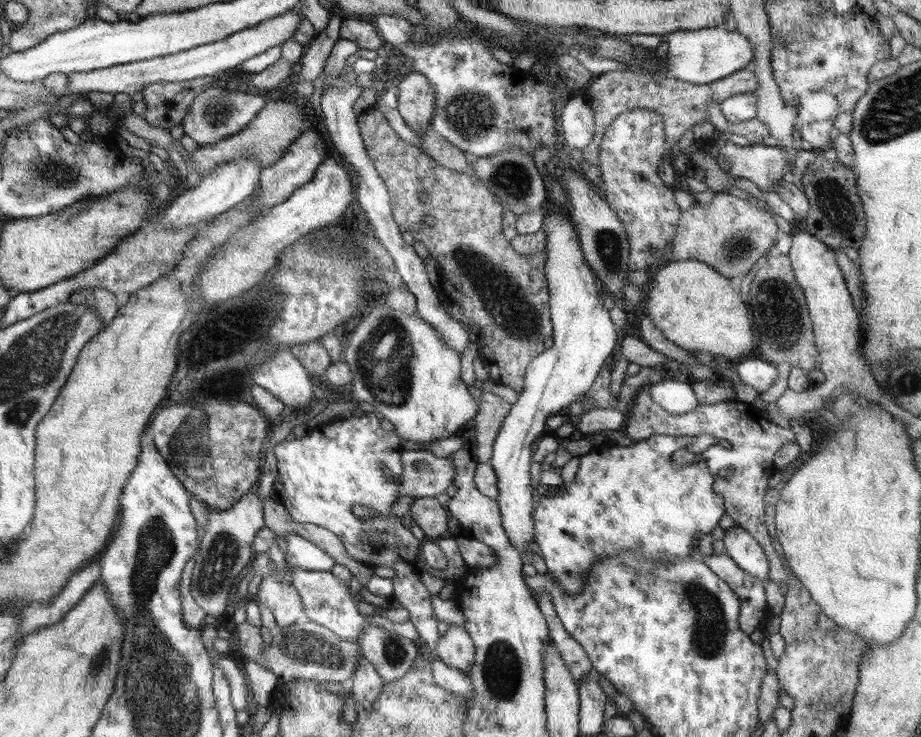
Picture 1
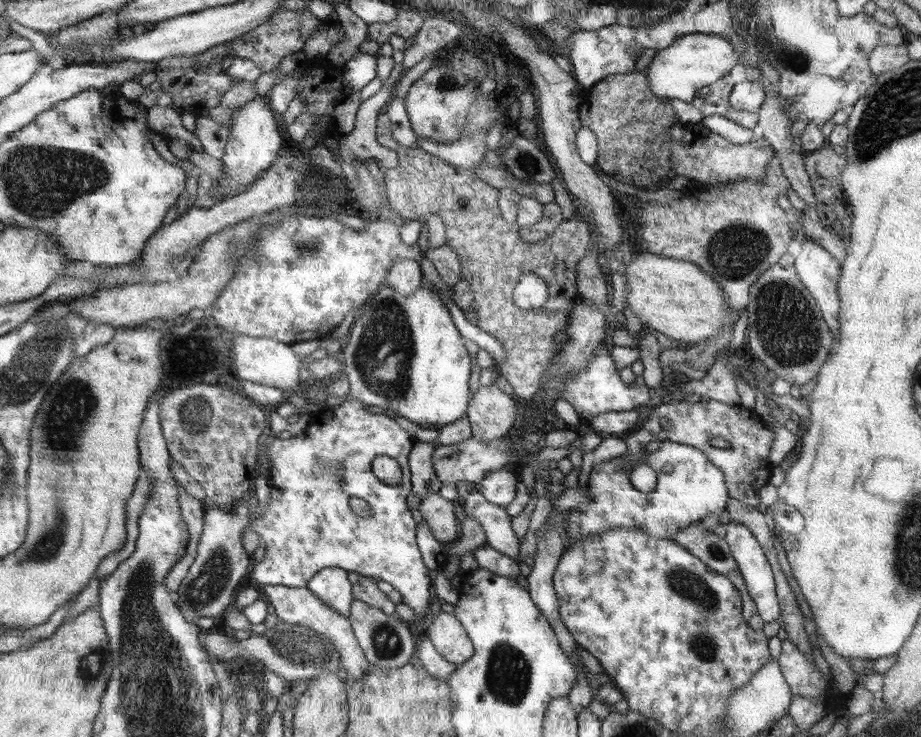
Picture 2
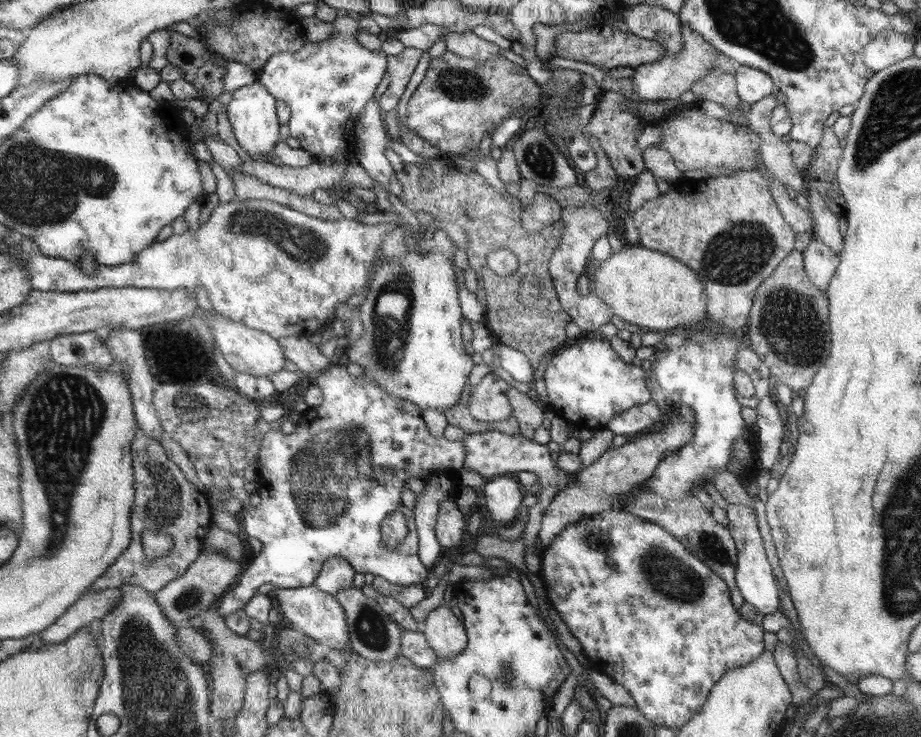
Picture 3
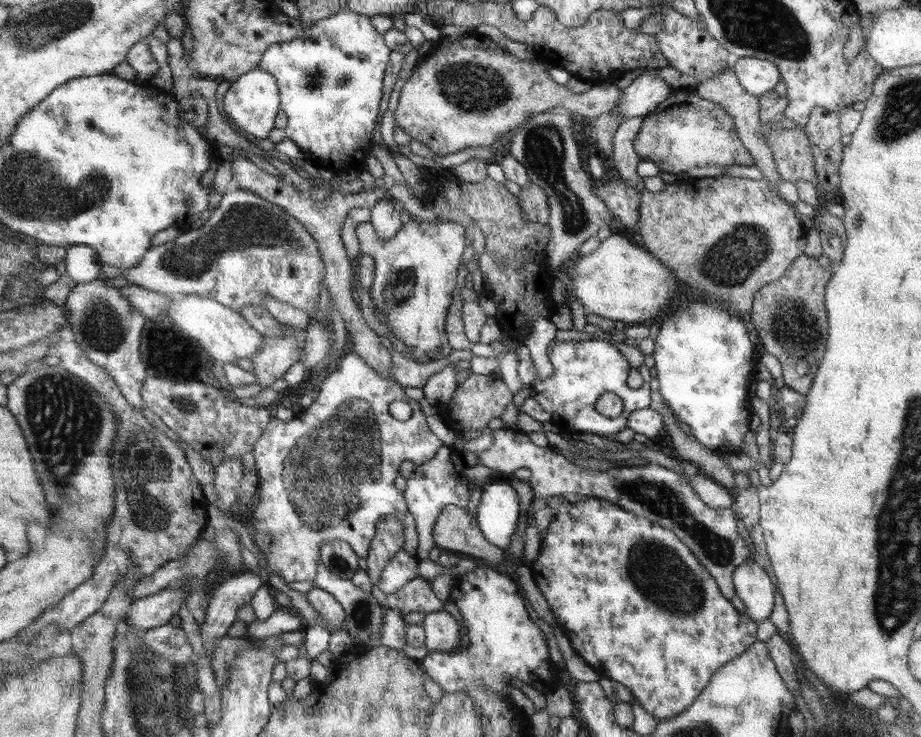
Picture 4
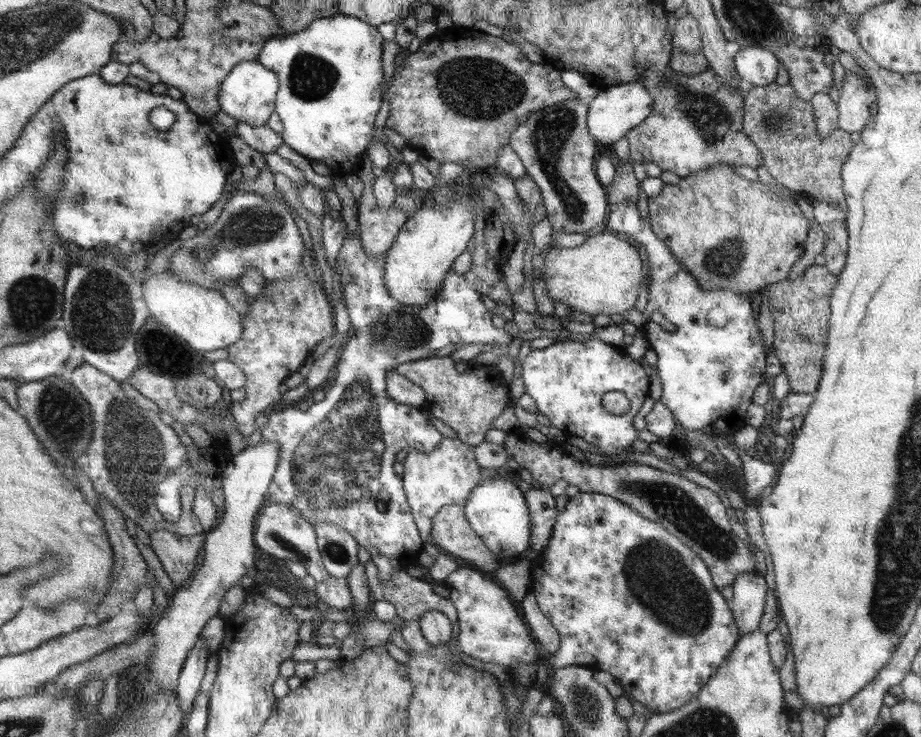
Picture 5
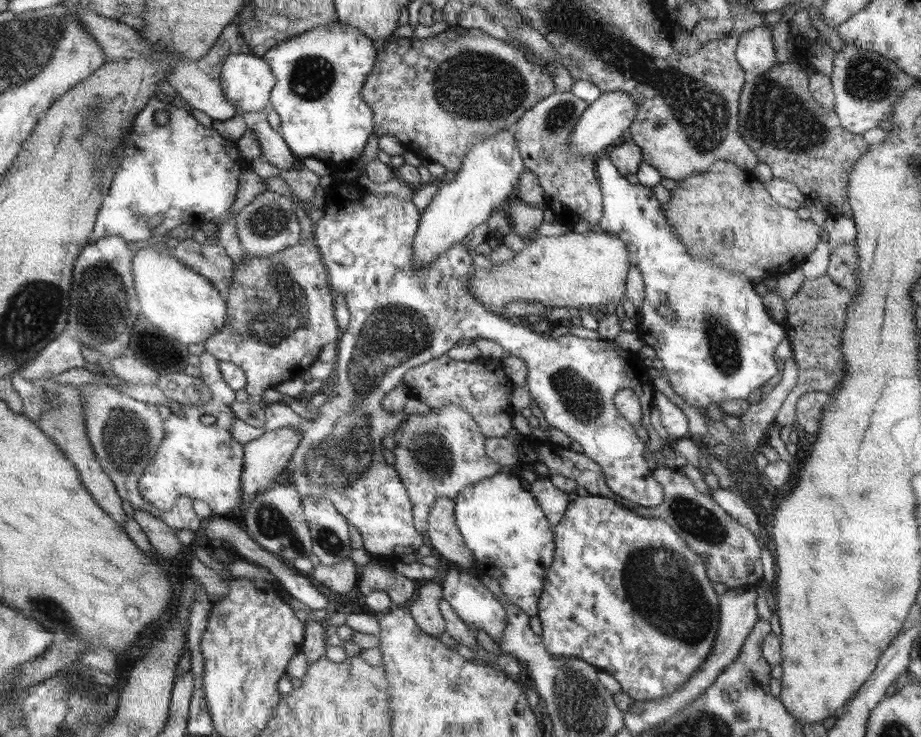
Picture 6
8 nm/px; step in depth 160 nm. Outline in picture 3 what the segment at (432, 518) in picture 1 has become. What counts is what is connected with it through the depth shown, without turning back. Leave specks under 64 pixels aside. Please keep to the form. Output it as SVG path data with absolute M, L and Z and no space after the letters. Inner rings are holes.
M444 500L439 510L435 534L444 549L462 546L466 540L466 520L453 500Z

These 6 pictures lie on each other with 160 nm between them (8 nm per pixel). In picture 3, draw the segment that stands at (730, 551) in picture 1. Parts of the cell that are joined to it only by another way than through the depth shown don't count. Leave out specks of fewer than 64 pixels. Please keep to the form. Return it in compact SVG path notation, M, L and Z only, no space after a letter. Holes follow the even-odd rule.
M728 504L727 528L734 539L737 550L737 565L735 581L745 602L754 606L760 614L772 614L781 608L780 588L772 573L772 566L768 563L764 543L758 528L758 520L754 508L740 504Z

